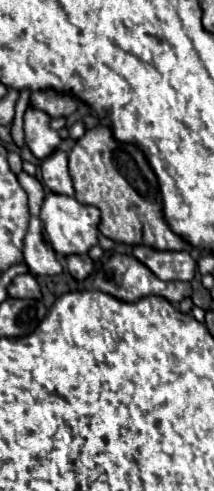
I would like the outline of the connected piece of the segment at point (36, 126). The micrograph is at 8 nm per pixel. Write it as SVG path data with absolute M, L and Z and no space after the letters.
M28 106L24 112L24 138L30 146L30 150L34 152L34 156L38 156L38 158L46 158L56 148L56 146L52 146L52 142L60 142L60 136L50 126L50 120L52 118L48 118L48 114L44 114L44 110L32 110L32 106Z

